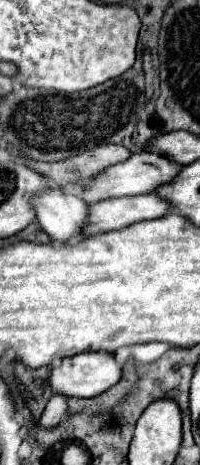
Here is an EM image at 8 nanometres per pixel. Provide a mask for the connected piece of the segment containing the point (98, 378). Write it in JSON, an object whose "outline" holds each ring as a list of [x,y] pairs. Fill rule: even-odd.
{"outline":[[[85,351],[63,359],[51,369],[49,383],[55,393],[69,397],[97,397],[121,381],[123,365],[111,353]]]}

